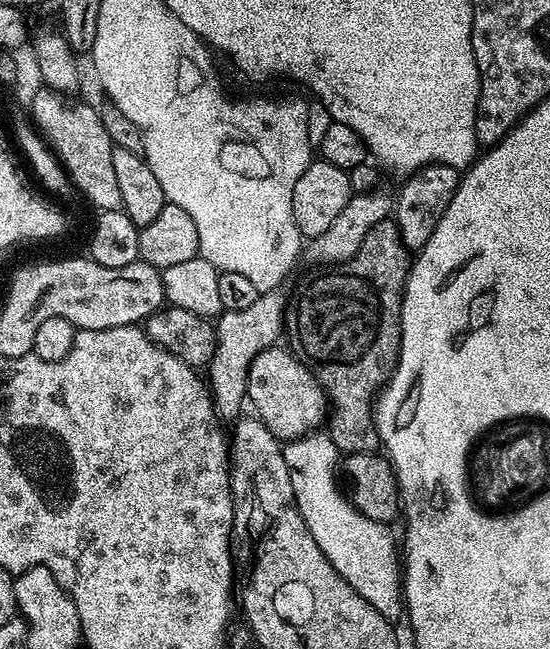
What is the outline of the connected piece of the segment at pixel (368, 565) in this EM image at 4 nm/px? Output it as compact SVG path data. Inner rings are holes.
M322 460L313 467L310 466L301 474L293 475L292 486L296 495L298 510L310 530L314 534L314 542L318 542L318 550L326 554L330 566L374 606L387 620L399 621L402 616L402 564L398 559L398 544L392 541L392 536L388 533L389 529L383 524L374 522L366 518L348 499L338 483L338 464L332 460Z

